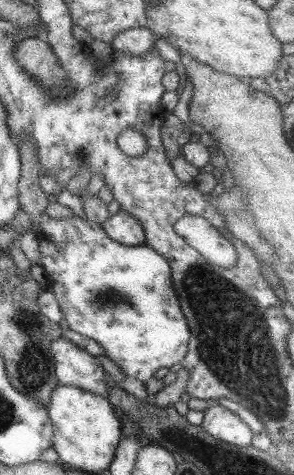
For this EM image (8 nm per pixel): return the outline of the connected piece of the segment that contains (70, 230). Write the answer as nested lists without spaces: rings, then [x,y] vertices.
[[[42,213],[41,215],[35,215],[32,220],[33,223],[37,224],[37,227],[33,227],[33,232],[36,234],[36,239],[39,243],[39,253],[41,254],[39,257],[39,266],[43,270],[48,283],[47,291],[55,296],[55,300],[59,304],[59,310],[61,310],[62,318],[65,319],[67,327],[71,331],[76,331],[95,341],[102,349],[104,356],[113,361],[121,370],[121,373],[125,374],[125,378],[131,377],[131,379],[136,379],[143,385],[153,377],[153,374],[159,368],[169,368],[183,359],[190,336],[189,328],[187,327],[185,318],[183,318],[183,313],[179,310],[179,302],[177,302],[177,296],[175,296],[175,291],[173,291],[171,286],[169,265],[161,255],[158,255],[146,245],[123,246],[117,244],[107,238],[107,235],[101,230],[100,224],[90,222],[87,219],[83,220],[75,215],[72,216],[71,220],[55,220]]]

